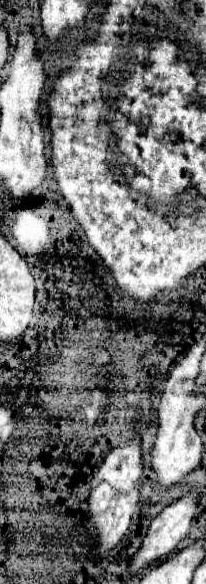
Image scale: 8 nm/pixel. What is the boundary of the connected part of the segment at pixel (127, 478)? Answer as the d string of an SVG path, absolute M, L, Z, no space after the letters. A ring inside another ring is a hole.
M135 435L127 443L111 449L111 453L105 457L105 461L99 465L93 477L93 487L105 481L113 489L129 493L141 477L141 467L143 467L141 439Z

